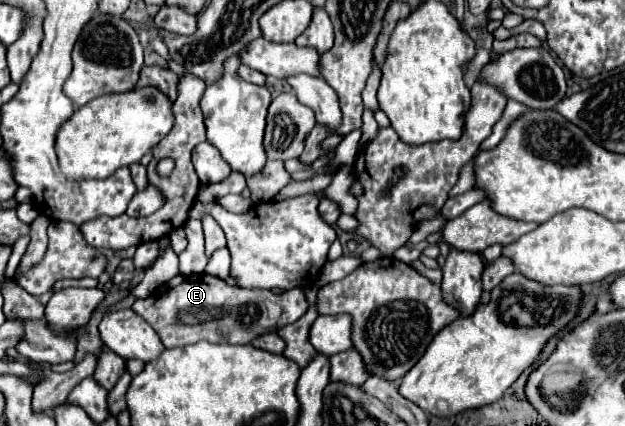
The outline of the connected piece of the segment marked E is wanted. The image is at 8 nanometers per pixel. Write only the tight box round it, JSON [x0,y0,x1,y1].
[132,273,308,349]

